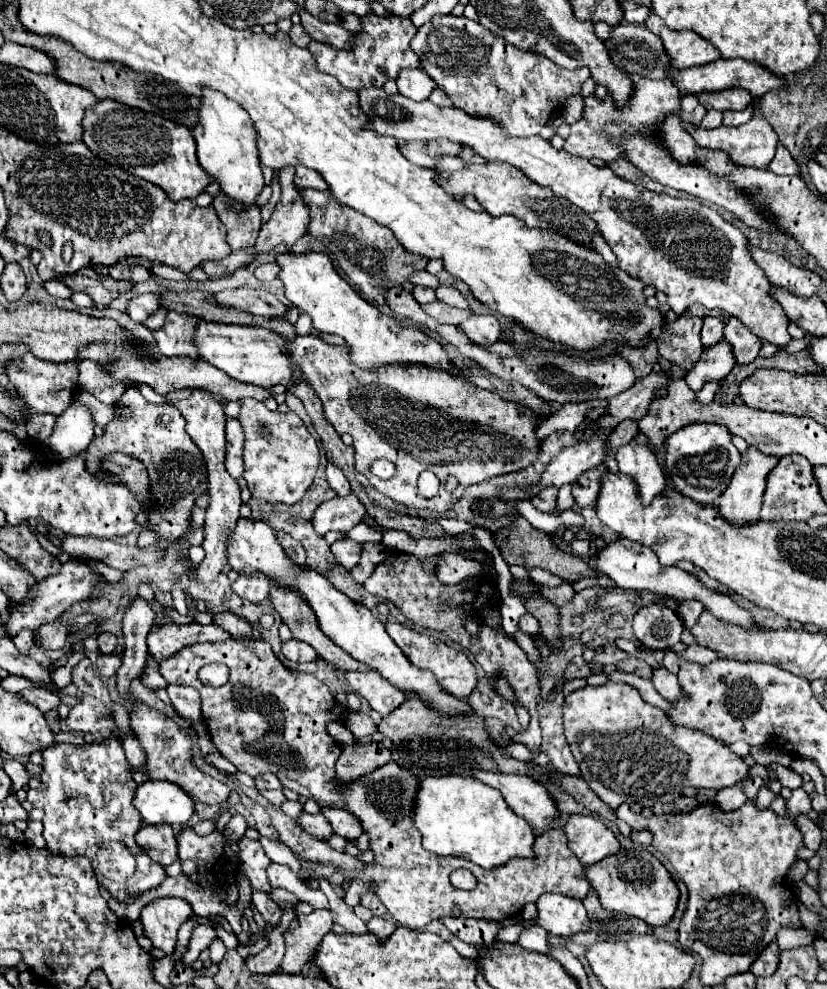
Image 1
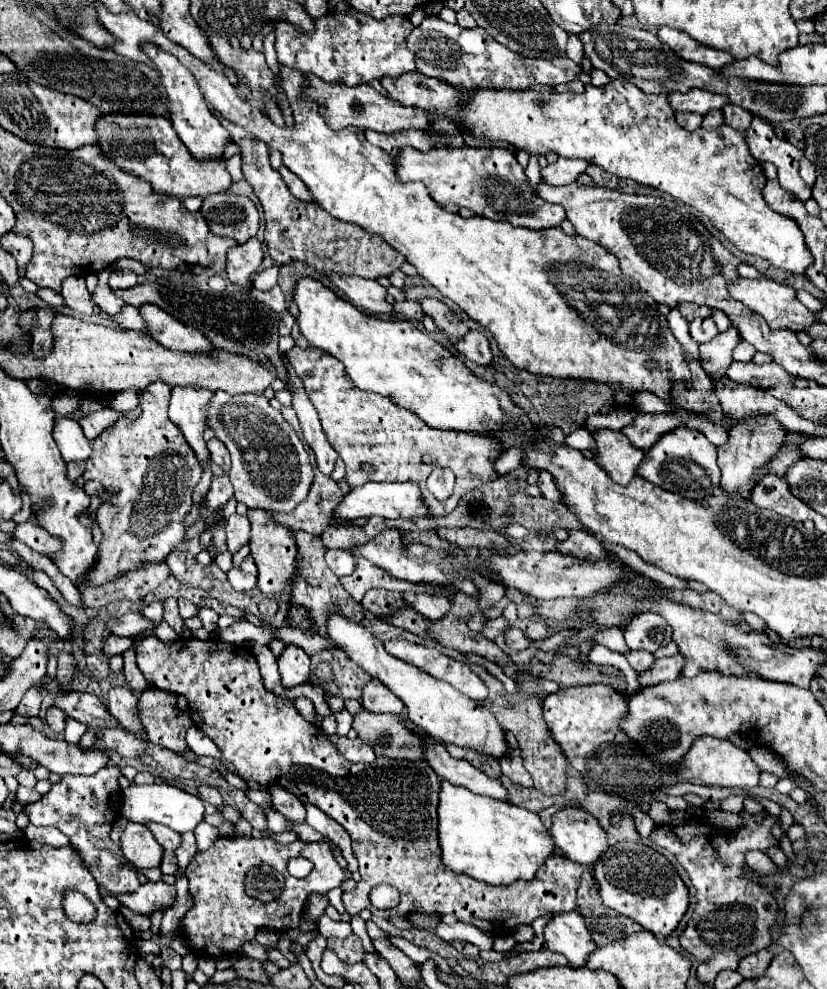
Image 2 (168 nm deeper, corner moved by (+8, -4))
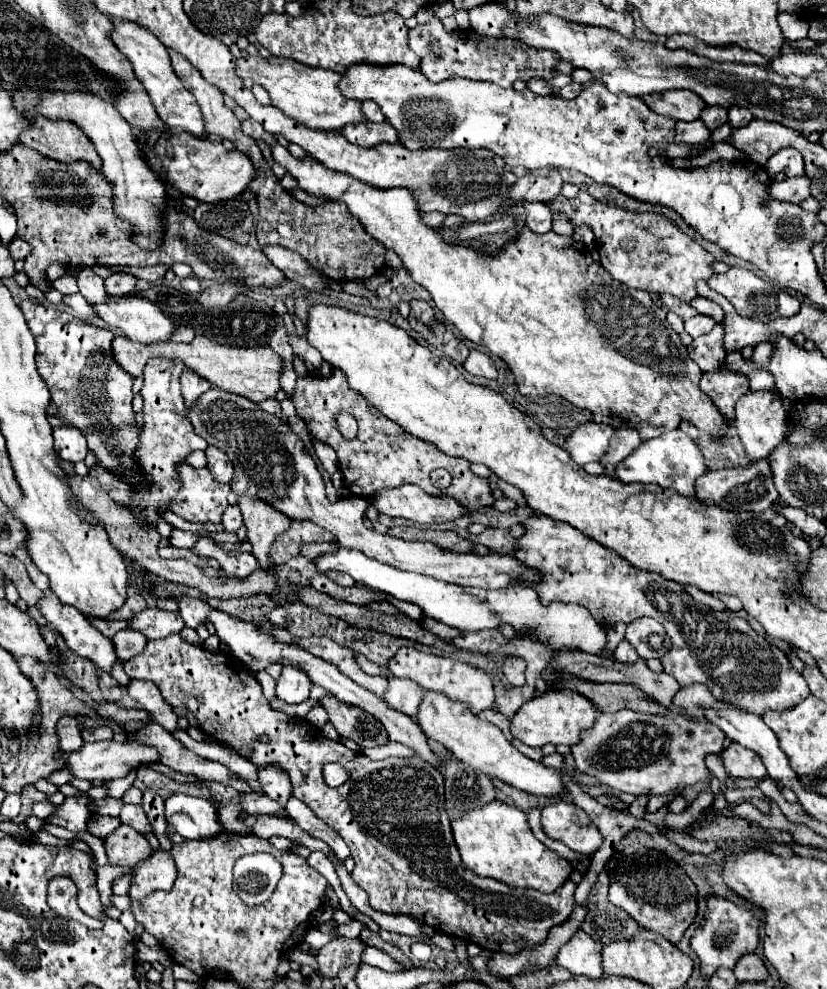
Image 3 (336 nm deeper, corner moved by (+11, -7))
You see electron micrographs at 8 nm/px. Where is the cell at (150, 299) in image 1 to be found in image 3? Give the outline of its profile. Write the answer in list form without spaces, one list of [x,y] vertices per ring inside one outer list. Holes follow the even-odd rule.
[[[84,267],[82,271],[76,271],[74,275],[78,277],[80,293],[86,297],[88,303],[98,305],[98,303],[106,303],[108,301],[108,293],[104,289],[104,279],[98,277],[98,275],[94,275],[90,271],[90,267]]]

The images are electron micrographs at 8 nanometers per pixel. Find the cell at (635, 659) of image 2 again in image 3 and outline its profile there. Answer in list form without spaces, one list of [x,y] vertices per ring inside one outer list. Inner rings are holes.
[[[622,641],[622,643],[616,647],[616,651],[614,651],[614,659],[616,659],[616,661],[622,661],[622,663],[634,663],[634,661],[638,661],[640,657],[638,657],[638,653],[630,647],[630,643]]]

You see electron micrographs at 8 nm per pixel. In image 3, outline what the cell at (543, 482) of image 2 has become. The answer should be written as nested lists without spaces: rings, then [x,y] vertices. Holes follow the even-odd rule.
[[[499,480],[497,488],[501,490],[506,498],[509,498],[516,502],[518,506],[526,506],[527,502],[522,492],[513,485]]]

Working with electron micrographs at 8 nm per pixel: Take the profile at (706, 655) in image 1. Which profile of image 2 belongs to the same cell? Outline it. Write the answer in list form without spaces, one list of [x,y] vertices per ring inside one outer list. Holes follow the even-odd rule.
[[[675,654],[671,658],[659,658],[657,662],[653,662],[653,668],[649,668],[649,672],[639,674],[639,692],[649,686],[663,684],[665,680],[675,680],[677,670],[681,670],[681,666],[683,666],[681,654]]]

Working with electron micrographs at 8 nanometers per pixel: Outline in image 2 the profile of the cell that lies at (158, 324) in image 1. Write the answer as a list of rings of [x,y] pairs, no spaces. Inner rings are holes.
[[[71,276],[69,280],[65,280],[65,284],[61,286],[61,296],[69,308],[87,316],[95,316],[97,306],[93,304],[91,294],[85,288],[85,278]]]

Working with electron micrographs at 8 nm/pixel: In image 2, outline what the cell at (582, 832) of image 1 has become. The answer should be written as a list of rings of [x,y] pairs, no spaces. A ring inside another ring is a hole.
[[[565,806],[553,814],[551,834],[561,852],[577,864],[593,864],[607,850],[607,834],[587,810]]]

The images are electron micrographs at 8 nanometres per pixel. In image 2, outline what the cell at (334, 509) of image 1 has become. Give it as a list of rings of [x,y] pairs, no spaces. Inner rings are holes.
[[[369,482],[363,484],[359,488],[353,488],[343,502],[339,504],[337,512],[335,512],[335,522],[347,522],[347,520],[355,520],[355,518],[369,518],[369,516],[381,516],[381,518],[423,518],[423,516],[431,516],[429,506],[423,502],[421,490],[417,488],[417,484],[413,482]]]

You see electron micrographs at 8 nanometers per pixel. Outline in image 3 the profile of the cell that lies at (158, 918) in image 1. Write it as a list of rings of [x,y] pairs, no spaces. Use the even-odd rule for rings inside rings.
[[[156,851],[146,863],[134,867],[128,897],[132,901],[142,901],[154,891],[170,891],[174,879],[176,879],[174,859],[166,851]]]

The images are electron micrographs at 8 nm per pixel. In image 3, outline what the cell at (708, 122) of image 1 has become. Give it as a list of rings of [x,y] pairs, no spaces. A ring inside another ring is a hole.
[[[718,105],[706,107],[706,111],[702,111],[702,117],[700,117],[700,119],[706,123],[706,127],[708,127],[710,131],[714,131],[716,127],[720,127],[720,125],[726,123],[728,111],[726,111],[724,107],[718,107]]]

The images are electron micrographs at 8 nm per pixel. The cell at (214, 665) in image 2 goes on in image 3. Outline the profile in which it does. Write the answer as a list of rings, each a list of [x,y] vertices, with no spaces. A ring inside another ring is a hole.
[[[168,635],[166,639],[148,641],[140,655],[124,663],[124,671],[128,677],[156,683],[168,705],[184,705],[196,717],[198,729],[212,741],[232,747],[240,755],[248,757],[258,769],[270,765],[284,769],[292,781],[294,797],[306,803],[324,823],[340,833],[350,847],[356,863],[352,879],[368,893],[372,909],[382,913],[406,913],[418,919],[422,925],[434,927],[436,931],[458,939],[468,939],[470,943],[476,943],[488,951],[506,953],[518,953],[524,947],[542,943],[548,935],[548,929],[566,921],[572,913],[576,889],[572,879],[566,879],[566,883],[562,883],[562,887],[558,887],[554,893],[540,893],[506,889],[506,885],[490,877],[474,875],[470,869],[462,867],[458,849],[454,847],[454,839],[450,835],[450,819],[444,811],[444,777],[438,769],[418,757],[416,763],[400,757],[372,761],[366,755],[354,753],[342,743],[324,737],[324,733],[310,721],[272,709],[264,699],[258,679],[232,655],[212,653],[202,645],[186,643],[180,635]],[[326,763],[340,763],[344,769],[350,769],[350,779],[336,789],[328,787],[322,777],[322,767]]]

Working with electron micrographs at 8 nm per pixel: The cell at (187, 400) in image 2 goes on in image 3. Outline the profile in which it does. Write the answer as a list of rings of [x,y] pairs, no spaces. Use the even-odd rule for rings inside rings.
[[[182,371],[180,375],[180,383],[182,383],[182,397],[184,397],[184,405],[186,411],[190,411],[202,393],[206,393],[210,389],[210,383],[206,383],[206,379],[194,375],[194,371]]]

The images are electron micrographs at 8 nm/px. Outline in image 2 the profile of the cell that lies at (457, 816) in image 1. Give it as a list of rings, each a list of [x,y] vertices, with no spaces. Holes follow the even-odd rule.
[[[441,780],[439,794],[439,844],[443,850],[443,864],[453,872],[503,886],[517,880],[533,880],[541,864],[545,864],[545,860],[557,850],[553,836],[535,812],[511,802],[473,794],[447,780]]]

